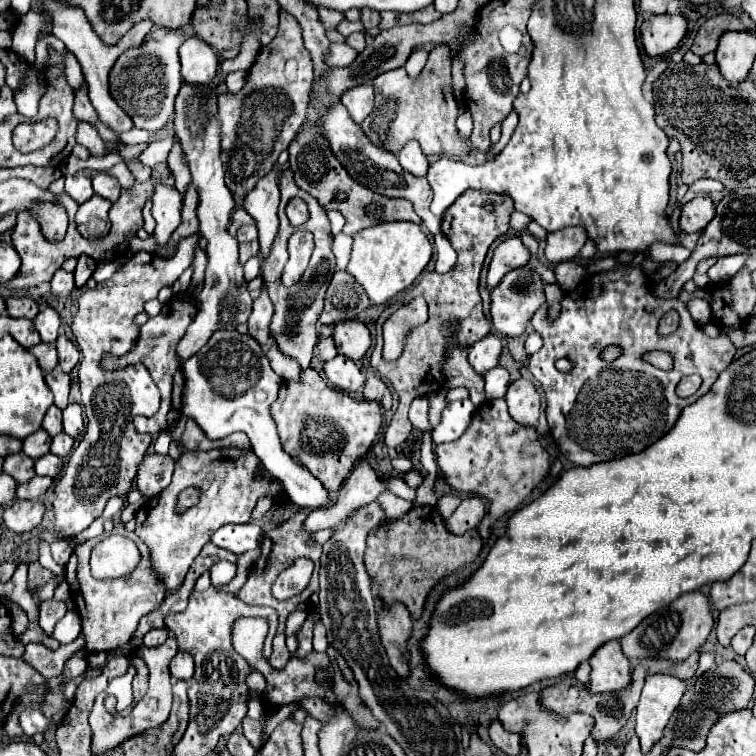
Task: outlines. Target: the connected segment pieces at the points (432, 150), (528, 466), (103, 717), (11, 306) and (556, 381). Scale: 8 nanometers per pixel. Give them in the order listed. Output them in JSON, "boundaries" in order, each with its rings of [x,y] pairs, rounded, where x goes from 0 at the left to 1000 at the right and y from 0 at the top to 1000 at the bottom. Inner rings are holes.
{"boundaries":[[[[578,60],[573,62],[573,67],[567,70],[562,86],[562,91],[557,94],[557,99],[552,104],[541,104],[536,89],[530,91],[520,91],[512,97],[504,97],[496,107],[493,115],[499,115],[499,134],[496,134],[496,144],[493,149],[478,163],[478,171],[483,173],[483,179],[488,181],[488,187],[493,192],[499,192],[501,197],[509,197],[515,202],[528,202],[538,187],[549,184],[560,202],[565,208],[570,205],[594,205],[594,208],[615,208],[623,205],[623,194],[615,189],[615,184],[607,179],[602,160],[604,160],[604,134],[599,126],[599,112],[597,112],[597,78],[594,78],[594,62],[591,60]]],[[[665,528],[642,530],[642,536],[628,544],[620,567],[615,567],[604,583],[578,589],[575,602],[591,642],[602,649],[626,652],[649,664],[647,681],[634,694],[639,716],[644,716],[652,689],[668,679],[679,679],[724,631],[729,618],[726,599],[716,589],[710,570],[705,565],[684,562],[671,546],[671,533]]],[[[224,843],[216,853],[205,856],[205,858],[184,858],[181,866],[192,872],[194,882],[197,882],[197,911],[192,917],[192,922],[176,933],[176,938],[171,940],[171,946],[147,946],[143,940],[139,940],[136,935],[136,925],[142,917],[149,917],[149,914],[168,914],[173,911],[171,906],[173,903],[160,903],[160,896],[152,896],[147,903],[144,903],[144,914],[139,911],[139,917],[134,917],[128,925],[126,925],[126,933],[123,933],[123,940],[118,946],[118,959],[123,964],[123,993],[126,996],[136,996],[136,993],[144,993],[155,985],[160,985],[165,978],[197,964],[197,962],[210,962],[213,956],[221,954],[224,948],[224,940],[226,940],[226,890],[224,890],[224,877],[226,872],[231,869],[234,864],[234,848],[229,843]]],[[[15,393],[9,396],[9,414],[15,419],[46,422],[46,417],[52,414],[52,403],[38,393]]],[[[819,351],[808,358],[779,364],[766,382],[747,388],[739,401],[742,419],[731,430],[721,425],[724,401],[705,417],[702,430],[716,443],[718,459],[700,472],[697,485],[721,520],[721,549],[729,575],[758,615],[776,618],[821,607],[872,583],[893,562],[901,541],[940,515],[975,464],[959,443],[948,448],[933,443],[901,396],[869,393],[848,351]],[[885,409],[898,411],[898,433],[888,443],[872,443],[869,427]],[[806,456],[821,459],[821,470],[808,480],[795,472]],[[866,462],[888,467],[893,478],[888,491],[874,491],[848,478],[848,467]],[[742,472],[755,478],[755,491],[742,493],[734,485],[734,478]],[[917,493],[930,501],[927,515],[919,525],[896,525],[893,512],[898,501]]]]}

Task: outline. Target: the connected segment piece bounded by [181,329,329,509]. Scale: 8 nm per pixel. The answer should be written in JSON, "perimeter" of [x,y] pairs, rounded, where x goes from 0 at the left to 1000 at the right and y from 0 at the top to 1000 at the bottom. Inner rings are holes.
{"perimeter":[[[292,435],[242,483],[245,515],[242,515],[242,549],[255,554],[276,581],[298,581],[311,570],[327,573],[337,602],[361,634],[372,636],[380,660],[396,671],[427,671],[435,663],[435,652],[425,636],[417,634],[409,620],[382,604],[369,583],[364,560],[356,549],[358,533],[366,528],[372,499],[356,485],[356,475],[337,448],[319,443],[311,435]]]}

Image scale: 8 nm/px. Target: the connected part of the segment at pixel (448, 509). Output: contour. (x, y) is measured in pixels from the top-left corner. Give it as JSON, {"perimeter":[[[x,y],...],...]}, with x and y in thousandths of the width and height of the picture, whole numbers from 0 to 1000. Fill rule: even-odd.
{"perimeter":[[[599,655],[599,657],[583,657],[581,665],[578,665],[578,673],[586,681],[586,687],[594,687],[597,679],[607,671],[607,665],[610,665],[610,660],[604,655]]]}

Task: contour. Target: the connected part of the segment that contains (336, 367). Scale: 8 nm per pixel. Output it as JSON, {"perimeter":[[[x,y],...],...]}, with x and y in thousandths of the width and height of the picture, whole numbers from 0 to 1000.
{"perimeter":[[[446,470],[443,475],[433,478],[427,491],[446,515],[459,517],[459,520],[478,515],[478,509],[483,507],[483,496],[478,493],[478,488],[456,470]]]}

